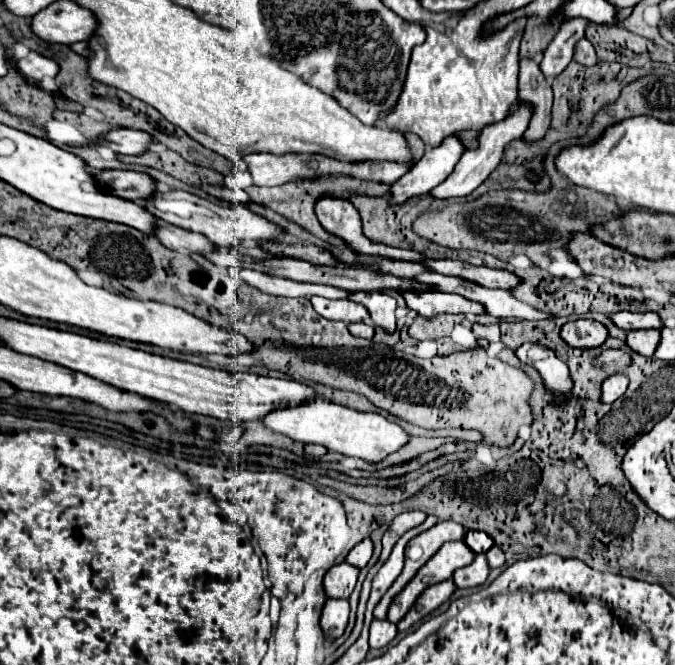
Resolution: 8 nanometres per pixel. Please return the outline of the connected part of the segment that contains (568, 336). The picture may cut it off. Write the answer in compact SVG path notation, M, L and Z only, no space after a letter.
M574 320L562 326L560 336L568 346L588 350L602 346L608 338L608 330L596 320Z

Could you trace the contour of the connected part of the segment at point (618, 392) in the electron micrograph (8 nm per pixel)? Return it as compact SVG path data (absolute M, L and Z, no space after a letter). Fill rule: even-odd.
M614 374L604 380L602 384L602 400L604 402L616 402L628 388L628 376L626 374Z

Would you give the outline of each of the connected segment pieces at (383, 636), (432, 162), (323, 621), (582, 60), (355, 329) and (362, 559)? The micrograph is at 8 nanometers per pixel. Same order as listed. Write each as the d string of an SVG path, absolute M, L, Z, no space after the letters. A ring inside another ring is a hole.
M372 620L370 626L370 648L384 648L388 646L396 636L396 624L388 622L388 620Z
M448 138L438 148L428 148L420 162L412 166L400 180L390 186L390 202L392 206L404 204L410 198L428 194L434 186L446 180L446 176L454 170L460 160L464 146L460 146L458 138Z
M332 598L326 600L320 616L320 626L324 634L330 638L340 638L348 624L348 614L350 614L348 600L332 600Z
M584 38L576 44L576 52L574 52L574 60L578 64L584 64L584 66L594 66L596 64L596 52L594 52L594 46Z
M348 324L348 330L354 336L366 338L366 340L372 340L372 336L374 336L374 326L368 326L368 324Z
M366 538L366 540L362 540L360 544L356 544L350 550L350 554L346 556L346 562L352 564L352 566L356 566L356 568L364 568L368 564L370 556L372 556L372 540Z

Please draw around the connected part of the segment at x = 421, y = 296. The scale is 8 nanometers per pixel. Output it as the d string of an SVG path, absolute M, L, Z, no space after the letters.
M404 290L400 292L410 310L424 318L434 318L438 314L484 314L484 306L478 302L468 302L458 294L436 294L426 290Z

